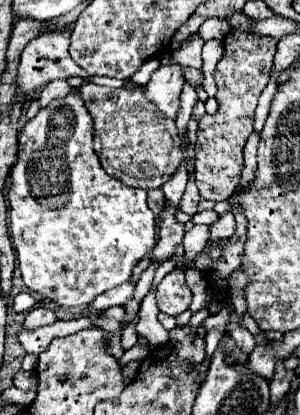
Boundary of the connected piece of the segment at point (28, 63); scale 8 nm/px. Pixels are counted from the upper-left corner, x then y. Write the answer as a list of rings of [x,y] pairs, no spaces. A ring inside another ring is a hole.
[[[65,26],[63,30],[57,30],[57,32],[47,32],[43,36],[37,36],[35,40],[31,40],[23,54],[21,54],[21,64],[19,64],[19,80],[17,80],[17,90],[19,94],[31,98],[37,90],[37,86],[45,86],[49,84],[51,80],[57,80],[57,78],[69,78],[69,76],[81,76],[89,82],[93,82],[101,86],[109,86],[112,88],[122,88],[125,80],[105,77],[105,76],[91,76],[81,68],[77,66],[71,56],[69,56],[69,38],[71,38],[71,32],[69,32],[69,26]]]

